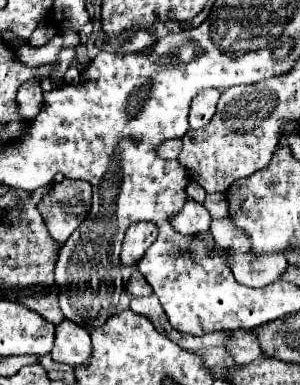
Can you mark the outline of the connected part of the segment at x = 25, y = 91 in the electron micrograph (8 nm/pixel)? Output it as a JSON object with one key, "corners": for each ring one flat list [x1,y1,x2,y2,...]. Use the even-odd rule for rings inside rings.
{"corners":[[32,77,16,93,18,113,20,113,20,117,24,121,30,121,32,117,36,117,36,113,40,113,40,107,42,107,42,89,40,89,40,83,42,83,40,77]]}

